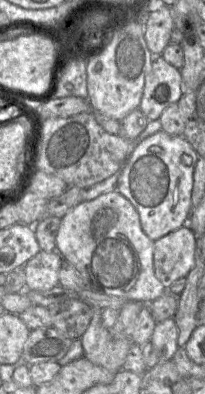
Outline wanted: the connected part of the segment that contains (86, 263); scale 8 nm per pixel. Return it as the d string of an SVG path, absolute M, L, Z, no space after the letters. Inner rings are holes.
M115 189L68 211L56 236L56 251L73 265L85 288L144 304L166 291L155 276L153 249L154 241L142 230L137 210Z

